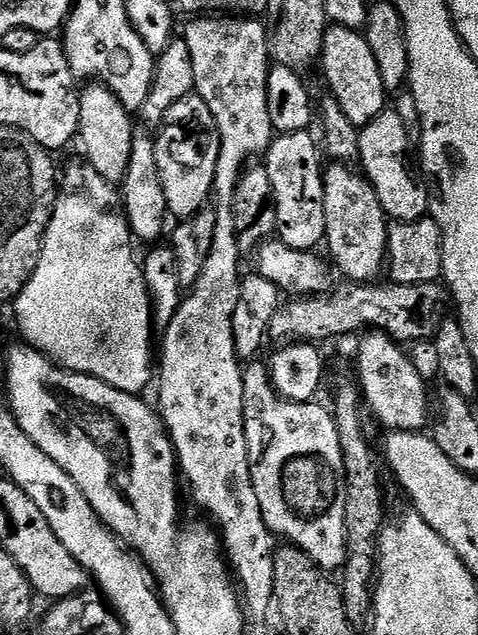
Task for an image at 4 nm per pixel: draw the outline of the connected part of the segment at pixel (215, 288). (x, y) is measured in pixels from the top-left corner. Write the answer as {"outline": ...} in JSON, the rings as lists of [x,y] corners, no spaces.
{"outline":[[[195,17],[190,20],[191,24],[188,25],[187,32],[182,32],[182,35],[181,35],[182,39],[184,39],[186,41],[186,43],[189,45],[189,51],[191,53],[191,56],[193,57],[193,75],[195,77],[195,91],[200,95],[200,97],[203,98],[203,100],[205,101],[205,105],[209,105],[209,113],[213,113],[213,121],[217,121],[217,129],[219,130],[219,136],[221,137],[221,157],[217,161],[217,173],[215,174],[215,186],[217,188],[217,199],[218,199],[218,195],[219,195],[219,207],[217,206],[217,214],[215,216],[215,220],[217,221],[217,229],[213,233],[213,249],[211,250],[211,253],[209,255],[209,261],[207,261],[205,263],[205,269],[203,270],[202,274],[200,274],[194,280],[195,288],[193,288],[192,291],[190,288],[189,294],[186,296],[186,298],[184,298],[182,305],[179,306],[179,308],[177,309],[177,317],[173,317],[173,321],[171,322],[169,329],[167,330],[167,332],[165,332],[165,336],[162,338],[162,339],[164,339],[164,341],[163,341],[163,368],[161,368],[160,371],[158,368],[158,371],[157,371],[157,387],[158,387],[158,383],[159,383],[159,403],[157,402],[157,407],[163,416],[164,423],[166,423],[166,425],[167,425],[167,430],[171,434],[171,441],[175,445],[177,463],[178,463],[178,466],[181,468],[182,474],[185,476],[185,479],[186,479],[185,474],[187,474],[187,479],[189,482],[191,482],[191,487],[193,490],[195,490],[196,497],[199,498],[200,501],[203,502],[204,505],[207,506],[208,509],[211,510],[213,514],[215,514],[216,521],[219,522],[221,526],[223,526],[223,531],[221,530],[221,535],[222,535],[222,538],[225,540],[226,550],[229,552],[229,563],[230,563],[230,566],[233,568],[234,578],[237,580],[238,586],[241,588],[242,598],[245,600],[246,614],[248,616],[250,616],[250,618],[252,615],[252,617],[255,619],[263,619],[266,617],[267,614],[270,613],[270,611],[272,614],[273,604],[275,603],[275,553],[277,550],[277,539],[276,539],[276,536],[272,535],[271,531],[265,525],[265,517],[261,513],[261,505],[257,501],[257,493],[253,489],[253,477],[251,476],[252,462],[251,462],[251,458],[249,457],[249,445],[247,444],[247,438],[245,437],[245,421],[243,420],[243,410],[245,409],[245,385],[243,384],[243,373],[244,373],[245,367],[242,362],[239,364],[239,359],[241,359],[241,352],[237,349],[237,345],[235,344],[235,330],[233,329],[233,317],[235,316],[235,310],[237,309],[237,303],[239,301],[239,289],[241,286],[241,274],[239,275],[239,239],[241,240],[241,227],[240,227],[240,224],[237,222],[237,208],[233,202],[233,200],[235,198],[235,188],[238,187],[239,180],[243,178],[243,172],[244,172],[245,168],[248,166],[247,158],[249,158],[250,155],[260,155],[260,157],[266,156],[268,154],[268,152],[270,151],[272,144],[275,142],[275,140],[277,138],[277,132],[275,129],[273,117],[271,116],[271,113],[270,113],[270,95],[267,92],[267,82],[269,81],[271,69],[273,66],[273,39],[272,39],[272,36],[269,34],[269,27],[268,27],[268,31],[267,31],[266,25],[263,23],[258,23],[258,21],[255,19],[258,19],[258,18],[255,18],[255,17]]]}

